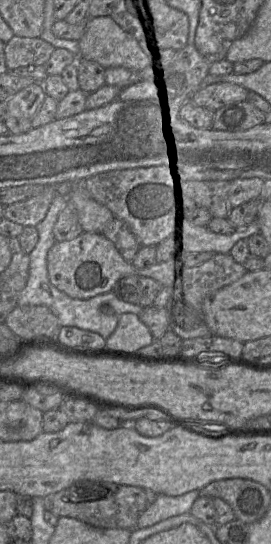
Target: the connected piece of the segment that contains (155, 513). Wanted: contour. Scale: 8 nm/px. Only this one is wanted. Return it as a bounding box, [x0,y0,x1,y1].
[137,490,200,528]

